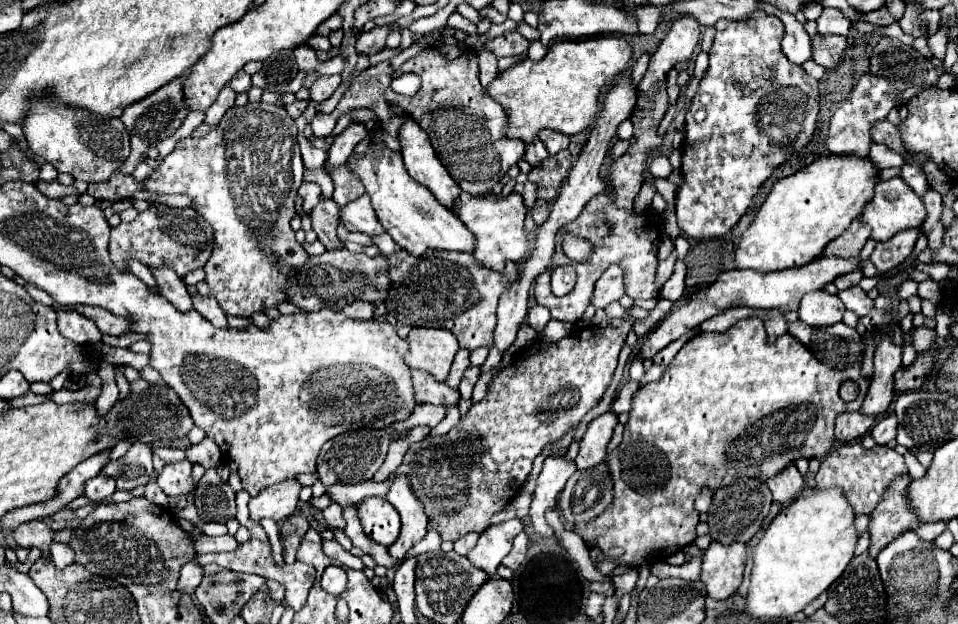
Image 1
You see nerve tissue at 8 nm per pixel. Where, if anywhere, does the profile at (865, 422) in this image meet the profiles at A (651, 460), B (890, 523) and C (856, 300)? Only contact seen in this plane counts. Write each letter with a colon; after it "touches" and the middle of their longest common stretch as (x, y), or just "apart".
A: touches (834, 424)
B: apart
C: apart

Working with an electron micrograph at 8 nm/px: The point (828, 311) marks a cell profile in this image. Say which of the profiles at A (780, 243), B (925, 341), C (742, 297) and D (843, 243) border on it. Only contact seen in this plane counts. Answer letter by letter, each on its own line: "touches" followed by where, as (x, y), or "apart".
A: apart
B: apart
C: touches (806, 294)
D: apart

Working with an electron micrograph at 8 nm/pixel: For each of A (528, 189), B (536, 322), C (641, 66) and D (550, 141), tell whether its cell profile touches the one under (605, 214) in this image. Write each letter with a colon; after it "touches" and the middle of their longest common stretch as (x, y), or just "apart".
A: apart
B: touches (547, 308)
C: touches (645, 73)
D: apart

